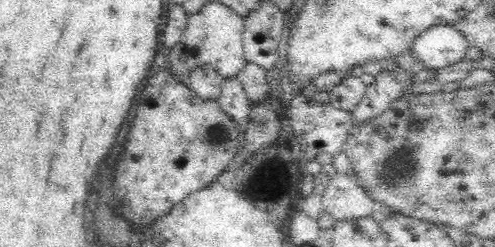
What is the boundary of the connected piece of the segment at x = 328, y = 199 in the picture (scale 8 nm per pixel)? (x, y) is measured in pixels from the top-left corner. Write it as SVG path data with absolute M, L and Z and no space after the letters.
M330 172L329 182L321 191L327 224L369 217L379 209L378 203L350 173Z

